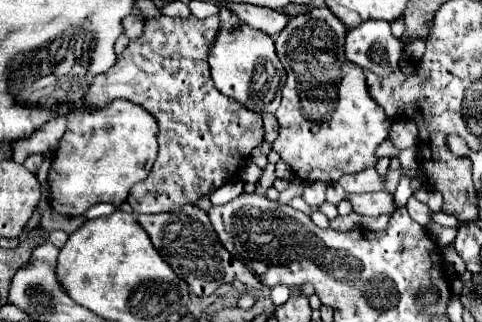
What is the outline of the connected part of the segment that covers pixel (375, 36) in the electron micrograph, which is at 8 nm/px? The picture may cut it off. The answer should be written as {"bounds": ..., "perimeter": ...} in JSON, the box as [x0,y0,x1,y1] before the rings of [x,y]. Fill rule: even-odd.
{"bounds":[346,20,404,76],"perimeter":[[[368,20],[348,30],[346,58],[378,76],[394,74],[402,52],[404,44],[392,36],[388,22]]]}

